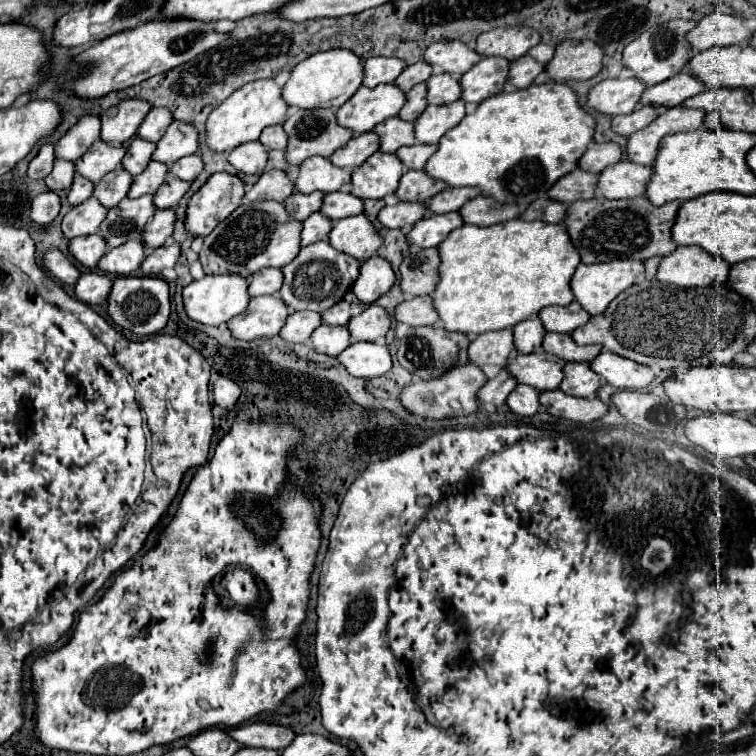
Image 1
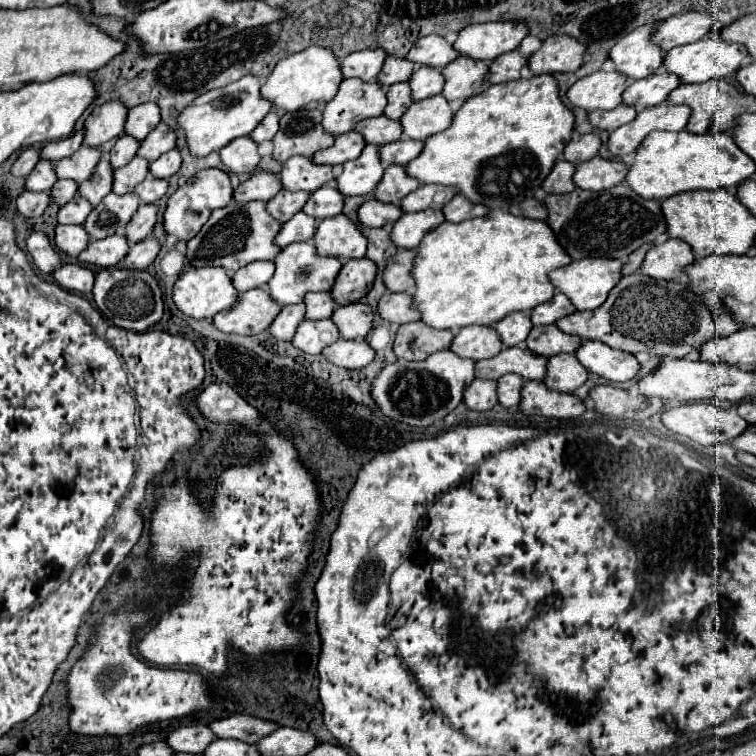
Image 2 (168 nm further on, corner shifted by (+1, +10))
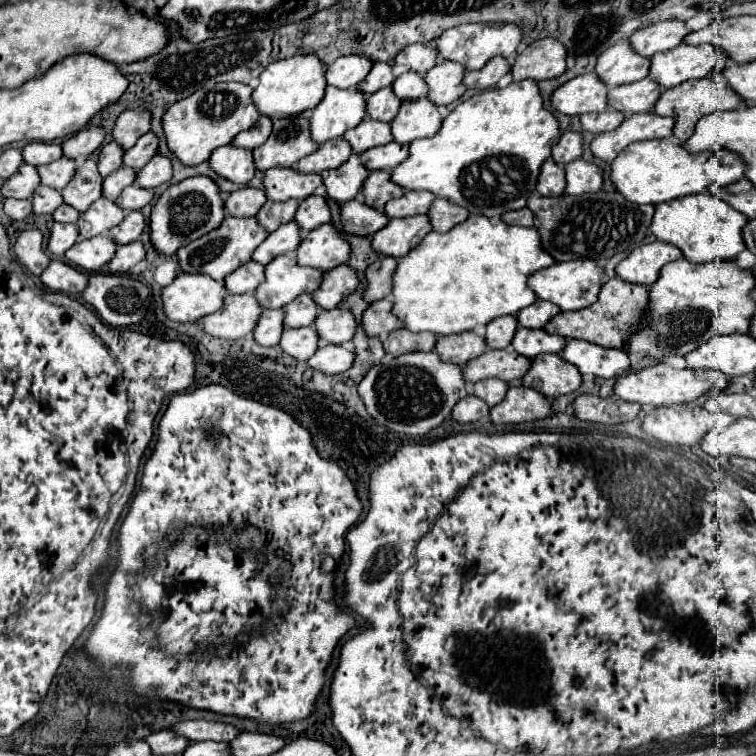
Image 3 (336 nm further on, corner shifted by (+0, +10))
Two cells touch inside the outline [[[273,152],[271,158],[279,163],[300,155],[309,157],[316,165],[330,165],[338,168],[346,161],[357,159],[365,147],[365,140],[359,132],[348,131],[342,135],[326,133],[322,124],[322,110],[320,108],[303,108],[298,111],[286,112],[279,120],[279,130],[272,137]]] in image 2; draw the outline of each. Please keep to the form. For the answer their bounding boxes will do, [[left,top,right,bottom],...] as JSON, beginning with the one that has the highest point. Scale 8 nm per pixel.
[[271,108,334,163],[310,131,365,168]]

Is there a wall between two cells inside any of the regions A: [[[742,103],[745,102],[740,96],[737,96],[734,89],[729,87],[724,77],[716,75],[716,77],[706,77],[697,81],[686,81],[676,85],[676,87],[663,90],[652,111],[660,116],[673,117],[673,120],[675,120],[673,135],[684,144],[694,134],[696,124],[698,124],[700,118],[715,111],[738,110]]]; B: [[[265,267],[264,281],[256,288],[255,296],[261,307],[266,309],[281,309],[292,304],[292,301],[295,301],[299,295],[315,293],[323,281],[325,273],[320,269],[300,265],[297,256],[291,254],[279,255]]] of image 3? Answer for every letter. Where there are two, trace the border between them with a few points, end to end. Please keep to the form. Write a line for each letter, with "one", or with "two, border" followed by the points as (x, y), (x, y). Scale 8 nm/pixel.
A: one
B: one

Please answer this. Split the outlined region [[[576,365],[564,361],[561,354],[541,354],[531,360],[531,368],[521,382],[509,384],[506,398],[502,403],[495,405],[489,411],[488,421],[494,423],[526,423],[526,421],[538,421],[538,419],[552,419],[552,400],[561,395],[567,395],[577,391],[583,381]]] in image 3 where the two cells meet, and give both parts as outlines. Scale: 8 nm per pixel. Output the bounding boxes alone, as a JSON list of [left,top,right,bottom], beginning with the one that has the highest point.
[[521,354,583,400],[488,382,554,425]]

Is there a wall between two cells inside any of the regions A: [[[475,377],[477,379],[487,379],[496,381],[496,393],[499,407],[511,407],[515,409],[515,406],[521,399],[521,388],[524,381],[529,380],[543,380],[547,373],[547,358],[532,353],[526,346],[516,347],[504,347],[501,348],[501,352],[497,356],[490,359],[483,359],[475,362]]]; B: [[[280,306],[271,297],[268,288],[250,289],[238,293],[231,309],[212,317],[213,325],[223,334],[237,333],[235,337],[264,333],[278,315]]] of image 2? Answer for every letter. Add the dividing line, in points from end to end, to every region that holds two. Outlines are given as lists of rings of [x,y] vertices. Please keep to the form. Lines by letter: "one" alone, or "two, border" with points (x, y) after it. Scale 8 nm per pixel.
A: two, border (524, 380), (516, 373), (511, 372), (503, 374), (496, 382)
B: one

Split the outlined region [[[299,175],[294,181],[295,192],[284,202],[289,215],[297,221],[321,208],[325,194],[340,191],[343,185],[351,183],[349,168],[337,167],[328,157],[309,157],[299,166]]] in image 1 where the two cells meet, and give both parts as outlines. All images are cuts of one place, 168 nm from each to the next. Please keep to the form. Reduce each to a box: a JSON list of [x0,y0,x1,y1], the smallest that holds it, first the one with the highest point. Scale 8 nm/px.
[[294,157,351,194],[284,190,325,221]]

